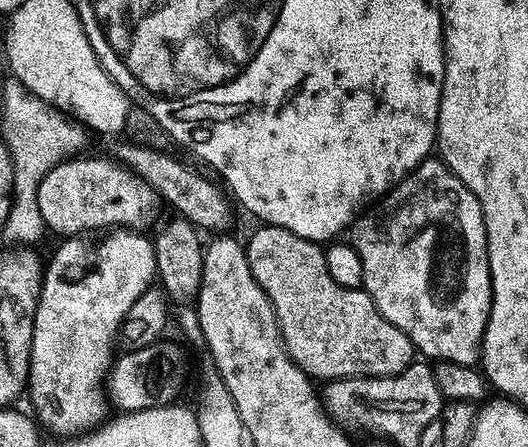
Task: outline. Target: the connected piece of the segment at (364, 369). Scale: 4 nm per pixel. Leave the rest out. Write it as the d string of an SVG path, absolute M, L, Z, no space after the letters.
M264 224L259 228L263 229L252 235L251 242L246 242L247 262L253 279L257 279L275 312L283 348L308 377L324 377L327 383L353 377L396 377L413 364L417 350L405 331L393 327L361 287L346 289L333 283L333 275L329 275L329 267L325 267L325 252L316 242L276 225Z

